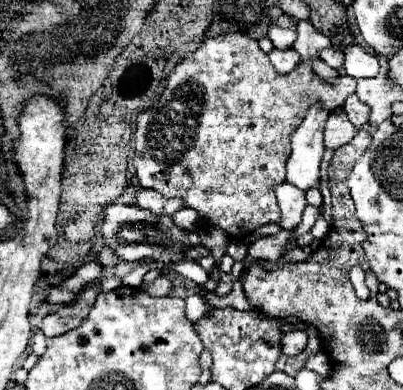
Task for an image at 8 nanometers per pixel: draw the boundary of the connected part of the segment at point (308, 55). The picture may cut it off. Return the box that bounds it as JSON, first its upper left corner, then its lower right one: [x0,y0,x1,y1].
[294,20,332,64]

